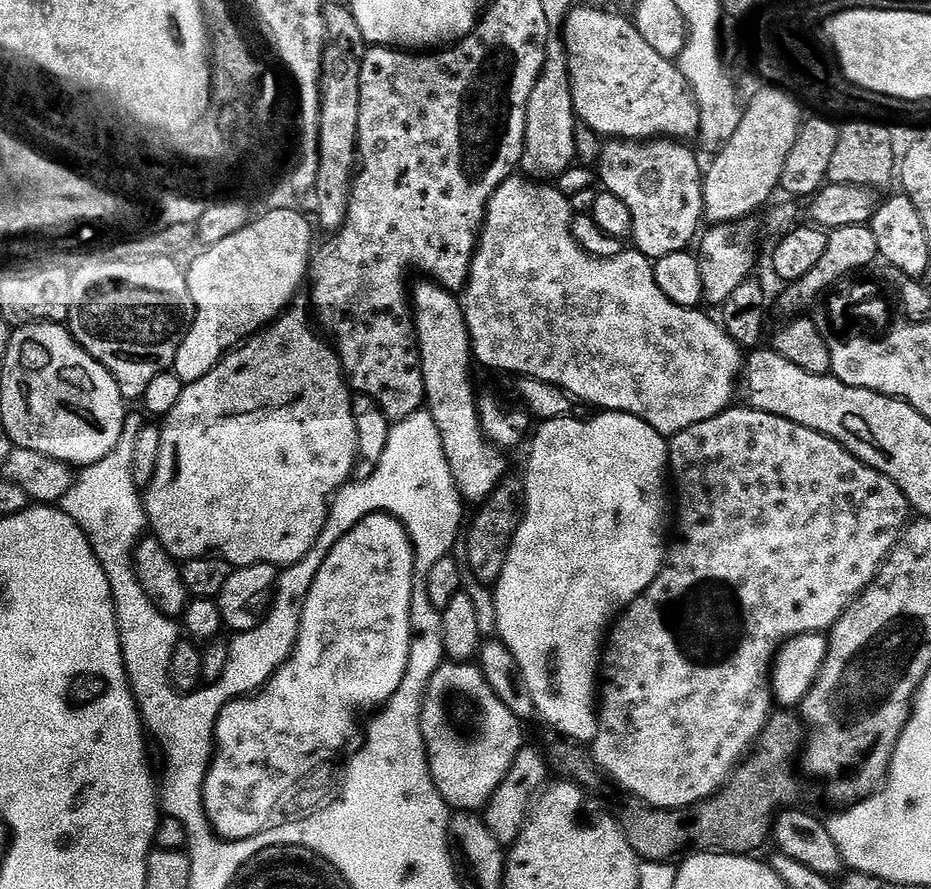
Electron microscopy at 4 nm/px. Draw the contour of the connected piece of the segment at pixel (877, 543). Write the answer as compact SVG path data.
M729 407L728 411L719 412L714 418L698 422L671 437L668 462L674 484L676 480L674 504L680 507L680 525L677 528L675 525L664 569L656 575L654 582L650 582L646 591L620 613L602 648L596 737L590 742L592 759L600 765L601 773L608 775L609 772L632 795L629 797L653 808L688 808L708 799L728 783L760 731L768 725L774 706L770 669L776 649L795 636L807 632L824 634L831 630L852 601L870 586L910 523L908 500L902 490L898 490L890 478L866 466L857 456L834 442L834 438L818 434L806 426L798 426L798 422L760 412L757 408L736 407Z

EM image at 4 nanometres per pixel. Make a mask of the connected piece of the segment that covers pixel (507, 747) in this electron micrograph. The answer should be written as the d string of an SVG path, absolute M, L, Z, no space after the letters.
M445 662L430 678L424 690L424 709L420 715L420 733L424 735L424 750L428 753L428 773L432 776L438 794L449 809L456 812L479 813L490 802L494 790L502 786L510 766L520 753L522 721L490 690L490 682L475 663Z

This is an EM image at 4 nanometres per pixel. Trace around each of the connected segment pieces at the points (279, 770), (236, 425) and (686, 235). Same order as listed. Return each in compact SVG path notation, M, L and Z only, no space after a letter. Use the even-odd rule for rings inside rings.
M377 514L375 516L368 516L362 521L358 526L354 526L354 530L350 530L350 534L346 534L338 542L338 546L334 546L334 550L328 552L328 557L326 562L322 566L322 570L318 570L318 574L313 578L312 585L308 591L308 597L304 599L304 606L300 613L300 632L296 636L296 649L292 651L292 656L284 665L278 668L275 674L268 679L268 683L260 689L259 692L251 695L245 696L238 700L232 700L227 704L222 710L222 714L218 718L216 723L216 734L214 737L214 747L210 752L210 763L207 765L206 771L202 776L202 783L204 785L204 813L207 816L208 822L211 825L212 831L220 837L221 840L245 840L251 836L259 836L265 831L264 827L269 827L270 821L272 819L273 812L276 811L276 803L278 798L282 798L282 794L286 794L286 790L290 790L290 786L294 786L297 782L302 779L303 776L307 776L309 772L319 769L320 764L323 760L328 760L331 758L335 752L340 752L348 743L352 740L352 735L356 732L356 719L359 718L363 712L368 712L367 714L375 713L377 710L384 707L385 704L391 700L392 695L398 690L398 686L402 686L402 678L406 674L406 666L408 665L408 659L410 658L410 646L412 645L412 566L414 563L414 557L412 555L412 543L408 537L408 532L400 524L399 520L393 518L393 516L385 516L383 514Z
M300 302L293 303L267 328L233 348L218 362L218 366L214 366L214 370L210 370L210 374L206 374L206 378L198 378L198 382L186 384L182 390L182 398L178 398L178 406L174 406L174 410L170 410L168 415L163 417L160 430L162 450L158 454L158 470L143 493L144 511L149 517L157 516L160 519L153 524L151 521L151 531L177 561L215 554L223 556L236 568L249 568L251 564L287 566L298 562L306 558L314 542L318 542L318 534L322 534L322 526L326 526L328 510L336 493L353 479L357 458L356 427L352 413L353 393L344 379L344 371L340 369L340 357L336 355L335 347L327 339L324 341L316 337L317 329L310 319L309 309L305 305L304 308Z
M664 138L647 142L609 139L600 149L599 183L604 183L603 191L626 202L630 218L634 218L631 243L635 251L653 262L666 254L685 251L688 243L697 239L704 220L702 164L700 168L695 154L684 147L688 146Z

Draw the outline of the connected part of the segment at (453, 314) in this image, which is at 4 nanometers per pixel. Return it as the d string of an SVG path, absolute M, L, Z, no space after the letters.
M420 282L411 289L410 307L416 326L416 343L424 375L427 411L432 413L442 434L442 450L450 462L456 488L465 501L483 502L505 479L505 453L484 437L480 428L478 396L468 383L472 380L474 357L472 339L464 321L464 306L457 293L435 282Z

